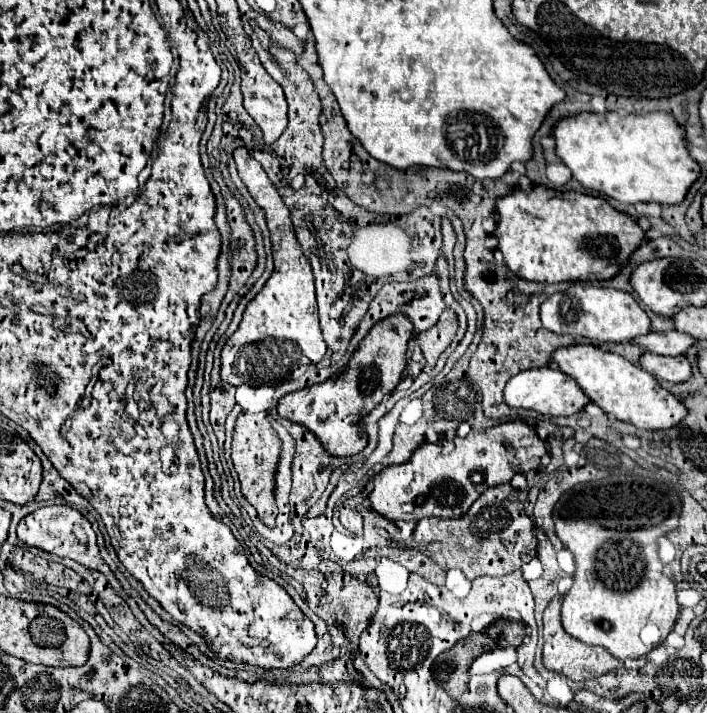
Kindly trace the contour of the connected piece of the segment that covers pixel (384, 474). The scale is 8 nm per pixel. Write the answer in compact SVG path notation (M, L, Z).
M509 421L485 431L471 431L465 439L455 437L447 449L445 445L431 445L425 443L415 449L413 457L403 465L391 465L383 469L375 477L375 487L369 493L371 509L379 515L387 517L389 521L419 521L423 517L443 517L443 519L457 519L467 513L473 501L493 485L509 483L517 473L535 471L541 465L541 457L545 455L545 443L539 439L533 427L523 421Z

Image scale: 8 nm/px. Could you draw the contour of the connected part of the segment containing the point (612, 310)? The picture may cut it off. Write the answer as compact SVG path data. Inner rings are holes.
M573 283L567 291L551 295L541 305L541 321L543 327L553 333L569 333L599 343L605 341L627 343L633 337L645 335L651 329L647 313L639 307L639 303L629 293L609 287L593 287L585 283Z

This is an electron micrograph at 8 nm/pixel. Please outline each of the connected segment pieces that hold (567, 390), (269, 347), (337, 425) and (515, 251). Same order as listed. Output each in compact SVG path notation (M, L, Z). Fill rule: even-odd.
M549 367L527 369L523 373L517 373L507 381L503 397L509 407L533 409L543 415L573 415L589 403L589 397L581 391L581 387L571 377L563 375L559 369L549 369Z
M243 147L235 149L233 157L241 181L265 213L265 221L271 231L275 269L263 289L249 301L237 331L225 341L221 349L221 379L225 383L231 383L233 387L277 385L287 377L291 369L319 363L325 357L325 343L319 331L313 275L311 265L295 239L289 211L263 167Z
M391 315L375 323L375 327L371 327L371 331L359 343L343 373L339 373L335 379L327 379L323 383L281 397L277 405L279 415L309 429L329 455L357 455L367 445L365 429L359 429L359 423L369 411L375 409L375 405L381 403L387 393L397 387L401 371L407 365L405 351L411 339L411 331L411 321L405 315Z
M535 185L529 193L525 193L523 189L513 189L509 195L503 195L495 201L495 213L499 215L497 227L493 231L493 237L497 239L497 249L503 253L505 257L505 265L521 279L531 279L531 281L545 281L545 283L559 283L559 281L589 281L591 277L595 279L611 279L615 277L627 263L627 259L631 257L631 253L643 243L643 229L637 225L637 221L617 209L613 209L603 197L593 197L593 195L585 195L585 193L577 193L577 191L555 191L543 185Z

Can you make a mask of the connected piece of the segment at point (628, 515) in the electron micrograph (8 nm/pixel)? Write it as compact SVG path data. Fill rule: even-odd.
M619 475L619 477L609 477L609 479L601 479L601 481L595 481L595 483L583 483L583 485L575 485L571 491L567 491L565 495L561 495L561 499L557 501L555 509L553 509L553 523L555 523L555 533L557 537L563 541L565 549L569 549L575 557L575 575L573 575L573 587L569 589L569 593L563 597L563 607L561 607L561 623L563 623L563 629L583 641L583 643L589 643L589 645L601 645L605 647L613 657L617 659L637 659L645 653L649 653L653 647L661 645L665 641L665 637L669 635L669 631L673 629L675 625L675 619L677 619L677 613L679 613L679 605L677 605L677 595L675 595L675 581L665 577L663 575L663 563L659 561L657 557L657 539L661 535L665 535L667 531L675 529L677 527L677 515L679 515L679 509L681 509L681 503L679 503L679 497L673 489L669 489L665 483L657 481L657 479L651 479L651 477L635 477L635 475Z

